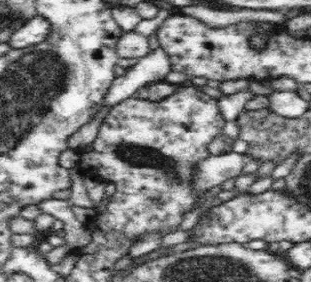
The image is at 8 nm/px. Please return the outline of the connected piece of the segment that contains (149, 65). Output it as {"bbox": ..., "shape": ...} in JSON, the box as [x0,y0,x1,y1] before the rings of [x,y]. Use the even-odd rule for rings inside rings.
{"bbox":[106,48,171,107],"shape":[[[155,48],[142,56],[123,76],[116,77],[109,88],[106,107],[114,107],[131,98],[139,88],[163,81],[171,72],[171,57],[165,48]]]}

